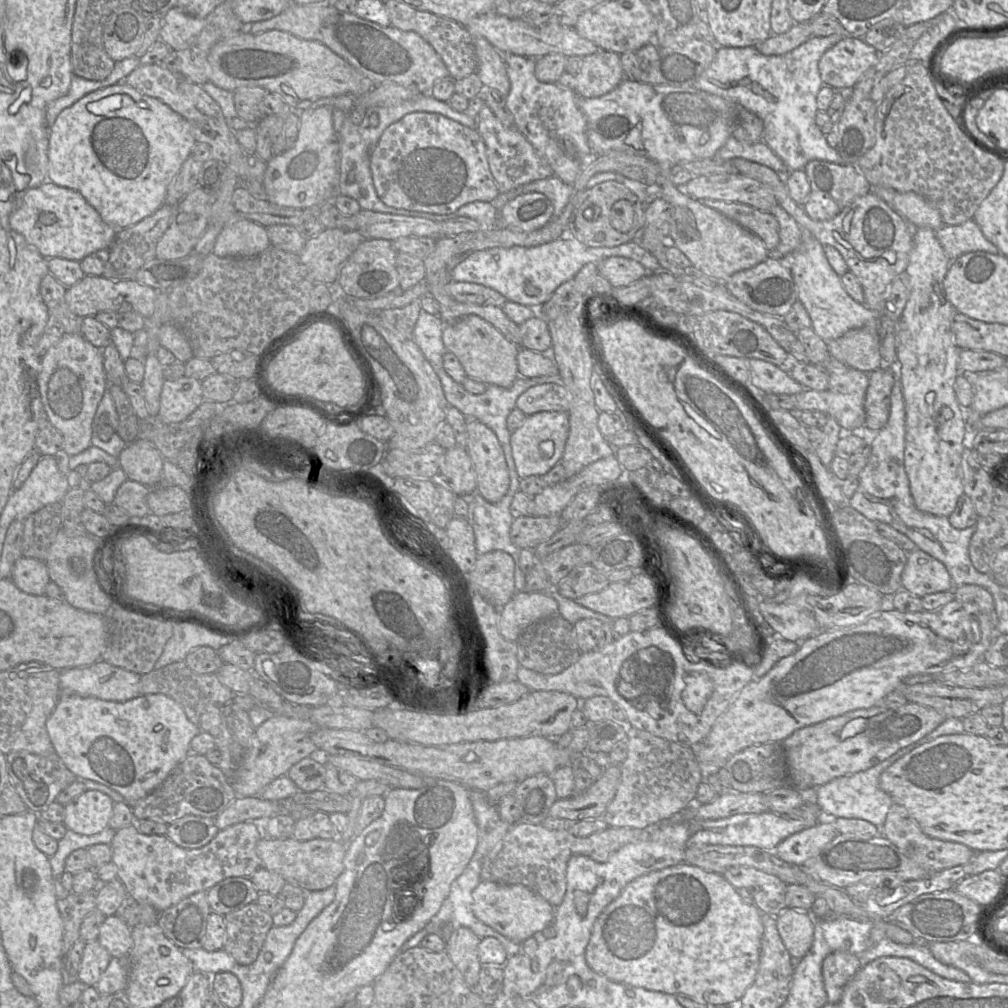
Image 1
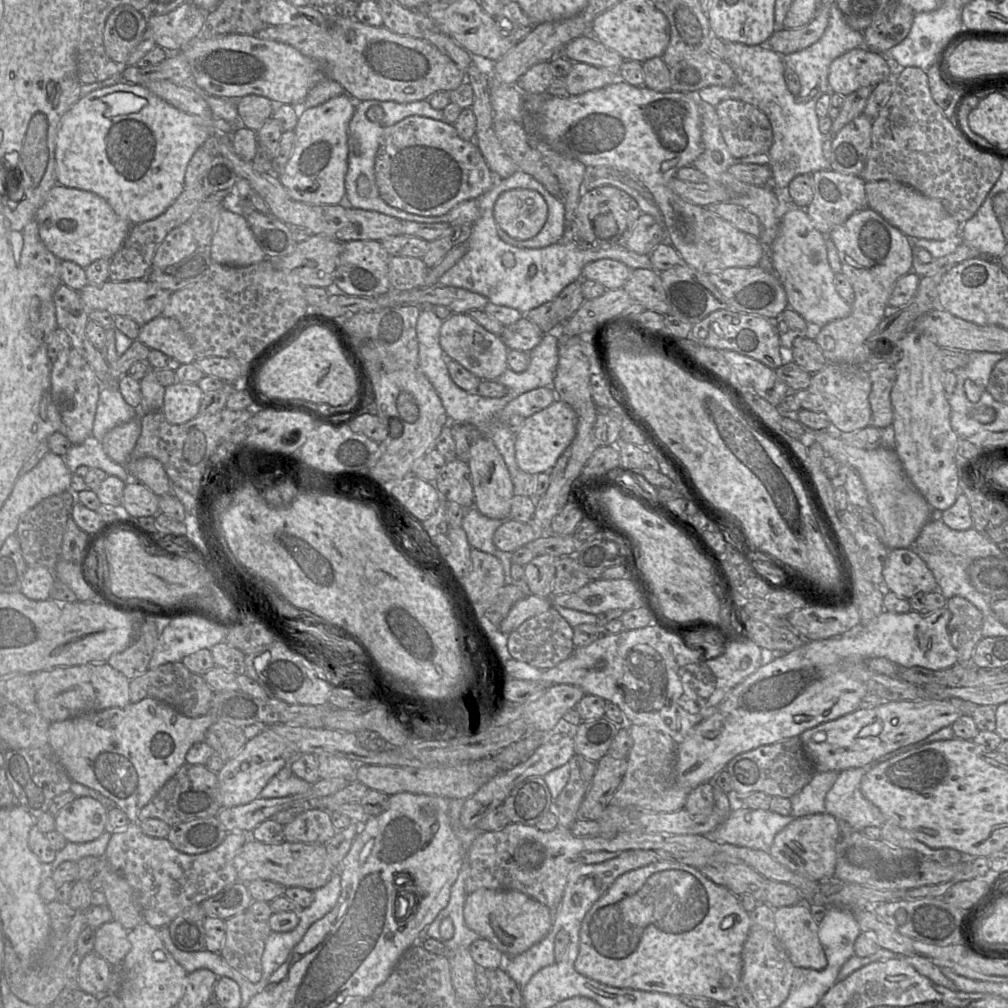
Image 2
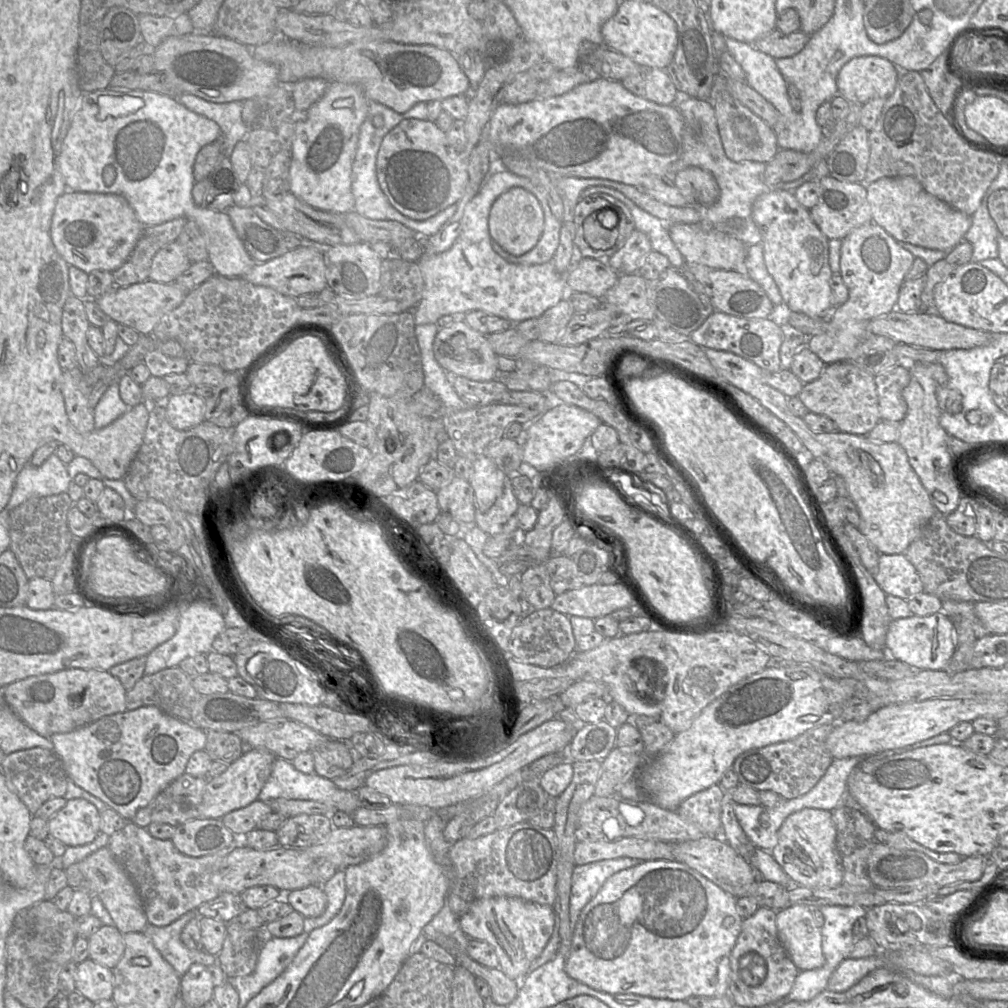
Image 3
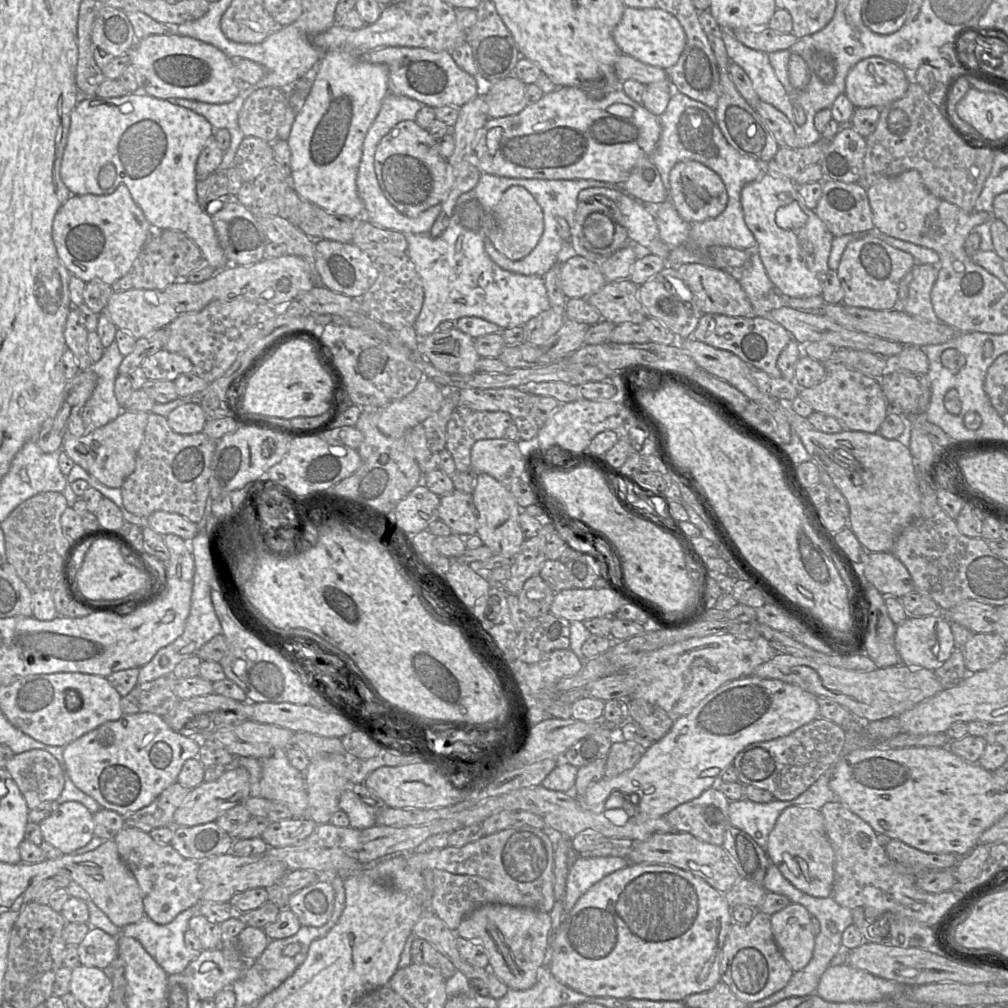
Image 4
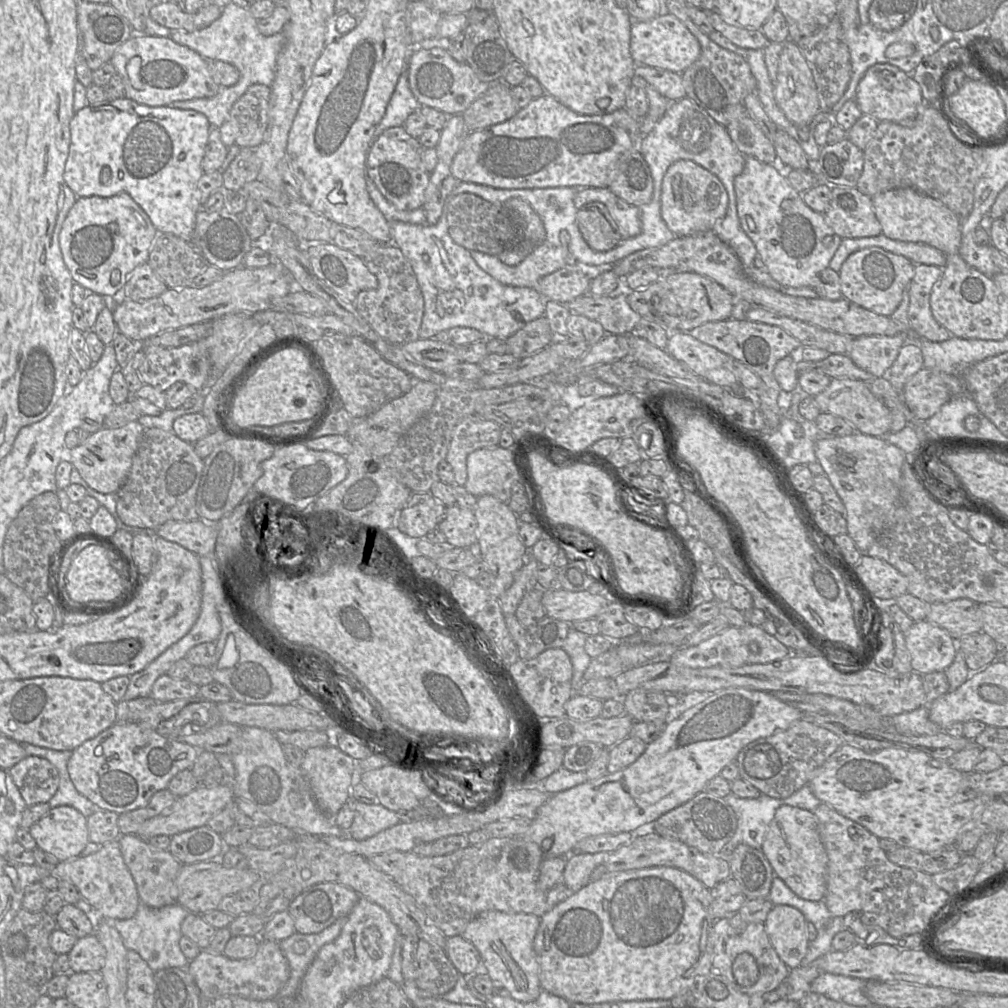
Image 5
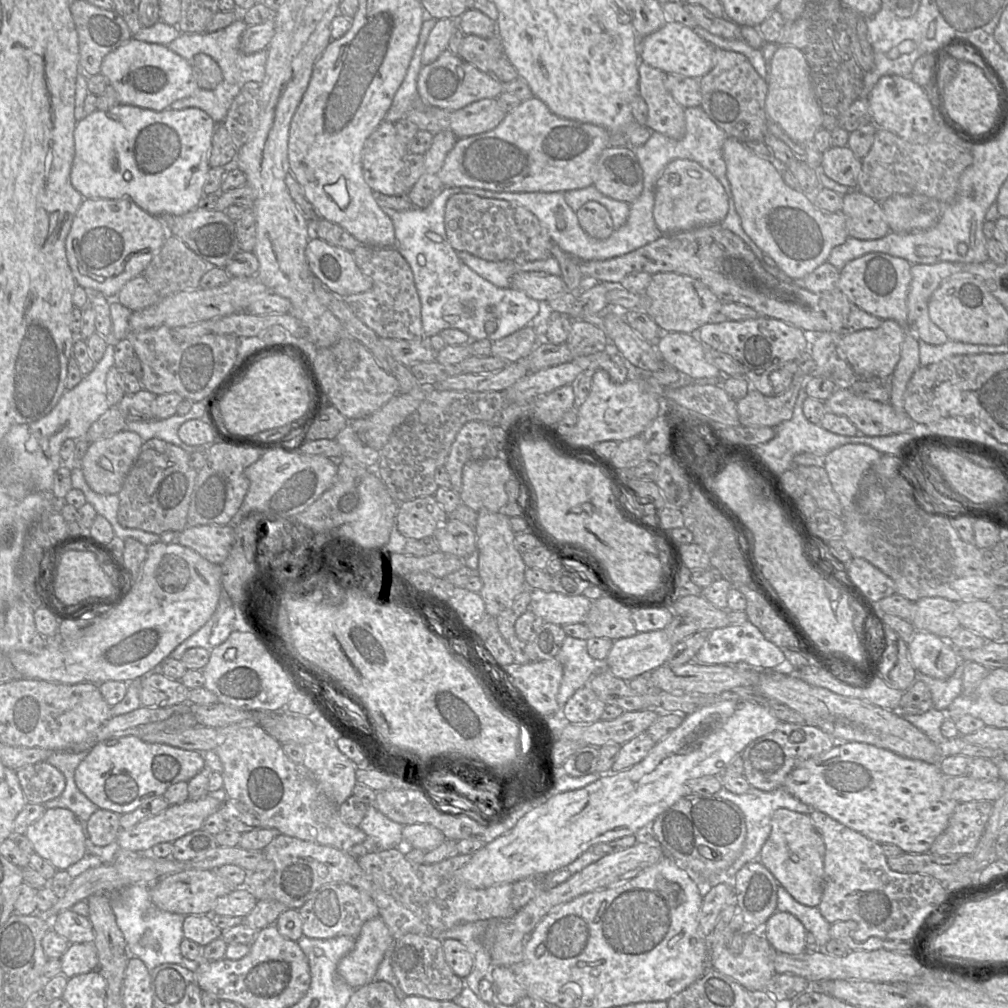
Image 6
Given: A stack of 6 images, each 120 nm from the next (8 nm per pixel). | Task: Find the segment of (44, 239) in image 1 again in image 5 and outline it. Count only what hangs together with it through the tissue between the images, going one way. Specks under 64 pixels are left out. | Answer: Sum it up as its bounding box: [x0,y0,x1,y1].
[60,192,158,296]

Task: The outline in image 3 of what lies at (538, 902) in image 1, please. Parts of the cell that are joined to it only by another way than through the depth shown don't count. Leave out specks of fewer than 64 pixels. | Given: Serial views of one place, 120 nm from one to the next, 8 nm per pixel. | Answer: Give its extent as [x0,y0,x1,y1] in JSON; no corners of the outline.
[459,897,555,981]

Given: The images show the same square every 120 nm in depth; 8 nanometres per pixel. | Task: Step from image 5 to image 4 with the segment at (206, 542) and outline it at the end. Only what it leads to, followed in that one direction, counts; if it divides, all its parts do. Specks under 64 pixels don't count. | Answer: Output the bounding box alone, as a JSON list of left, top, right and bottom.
[147,511,200,542]

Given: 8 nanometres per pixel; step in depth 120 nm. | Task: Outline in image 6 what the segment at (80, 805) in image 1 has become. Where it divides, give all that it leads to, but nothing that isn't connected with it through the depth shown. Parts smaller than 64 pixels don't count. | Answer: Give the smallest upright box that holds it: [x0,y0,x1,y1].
[25,808,90,878]

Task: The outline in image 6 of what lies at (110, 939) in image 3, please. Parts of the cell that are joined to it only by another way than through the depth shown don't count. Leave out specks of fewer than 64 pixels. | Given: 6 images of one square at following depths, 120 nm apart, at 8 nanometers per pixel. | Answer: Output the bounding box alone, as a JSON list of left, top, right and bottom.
[60,943,98,979]

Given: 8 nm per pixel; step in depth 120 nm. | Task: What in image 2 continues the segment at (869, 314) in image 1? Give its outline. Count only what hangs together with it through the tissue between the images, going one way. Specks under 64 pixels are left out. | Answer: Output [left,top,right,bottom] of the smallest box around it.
[770,198,851,327]

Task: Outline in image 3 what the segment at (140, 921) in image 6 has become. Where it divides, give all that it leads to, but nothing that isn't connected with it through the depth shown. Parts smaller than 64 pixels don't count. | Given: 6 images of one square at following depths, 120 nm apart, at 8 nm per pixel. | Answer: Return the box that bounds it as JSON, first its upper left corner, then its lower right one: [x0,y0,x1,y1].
[142,911,217,976]

